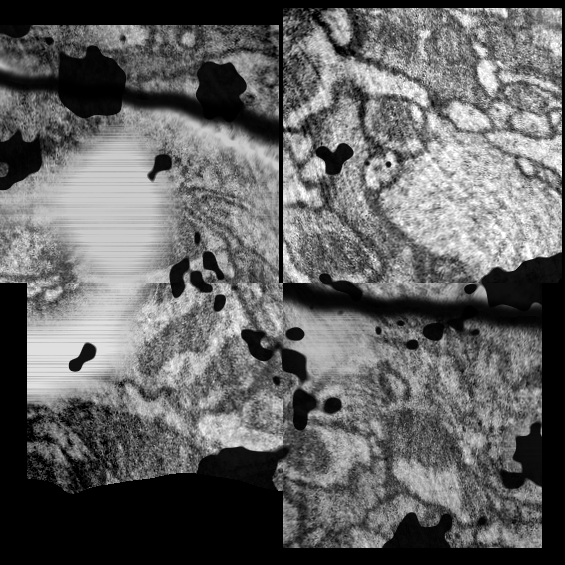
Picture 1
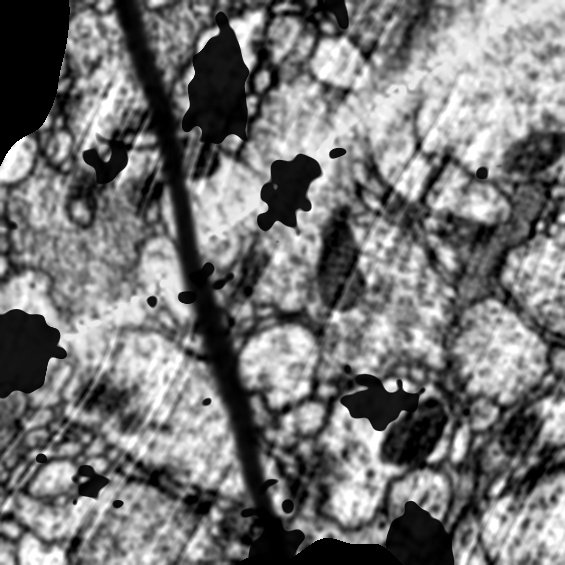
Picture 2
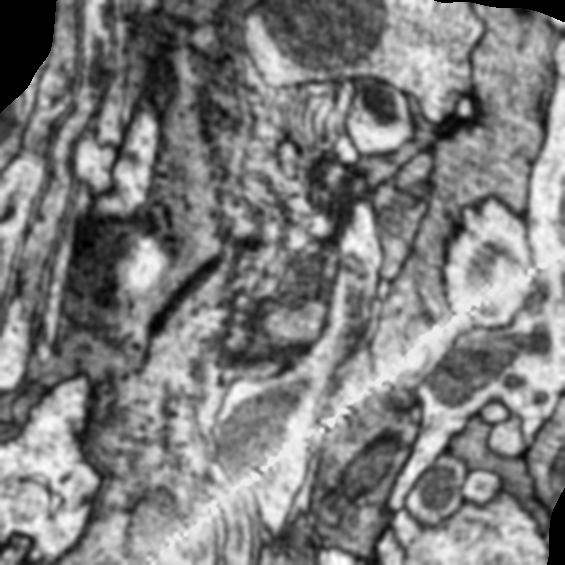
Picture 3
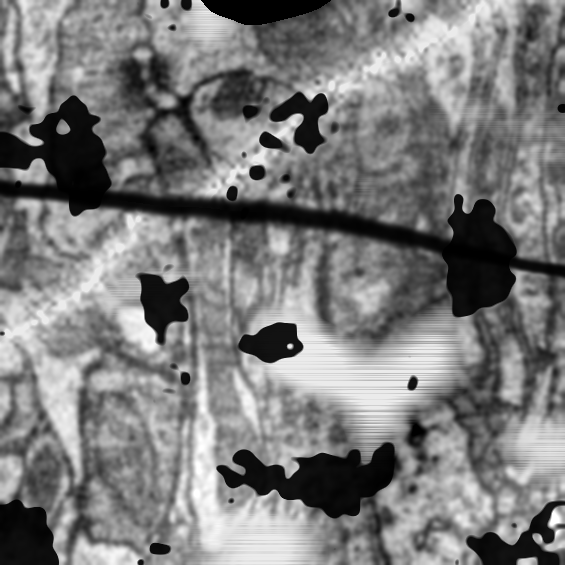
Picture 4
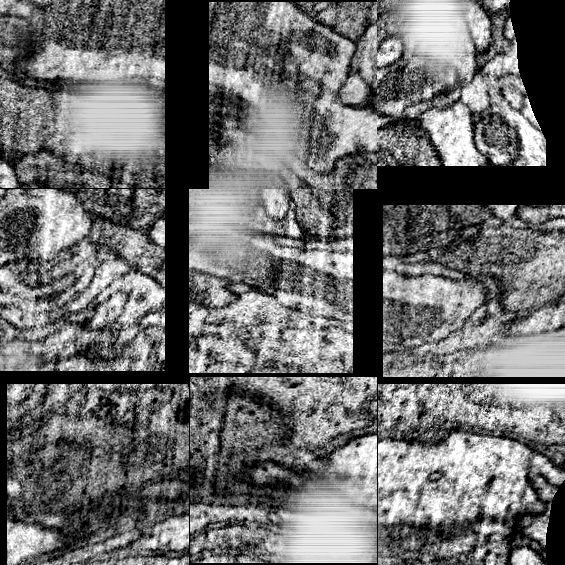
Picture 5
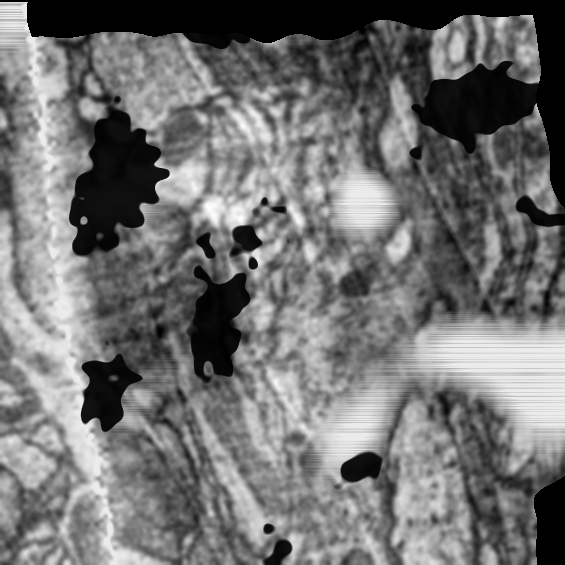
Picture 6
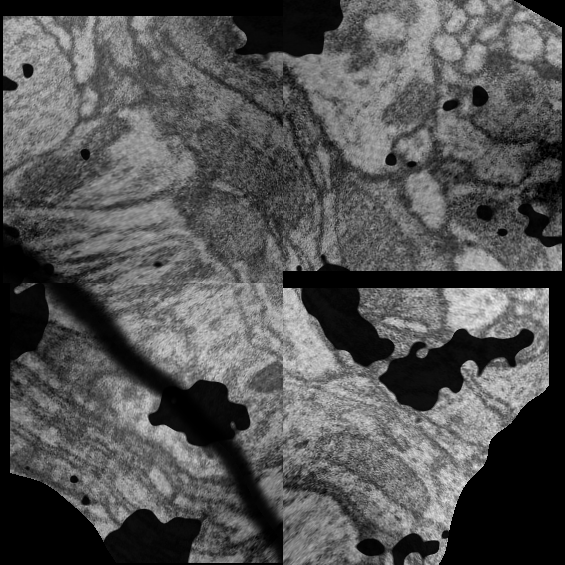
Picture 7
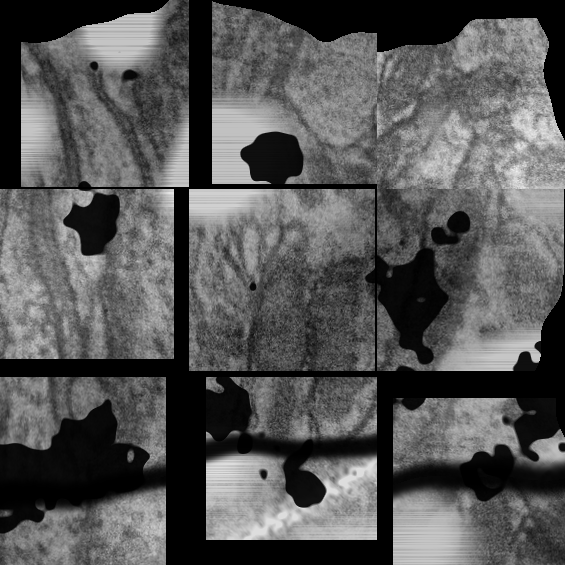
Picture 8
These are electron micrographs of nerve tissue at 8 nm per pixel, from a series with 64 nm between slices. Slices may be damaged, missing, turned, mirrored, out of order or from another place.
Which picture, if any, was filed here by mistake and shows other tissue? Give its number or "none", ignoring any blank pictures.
2

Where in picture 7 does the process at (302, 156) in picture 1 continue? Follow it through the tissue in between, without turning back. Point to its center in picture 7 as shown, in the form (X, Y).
(417, 147)

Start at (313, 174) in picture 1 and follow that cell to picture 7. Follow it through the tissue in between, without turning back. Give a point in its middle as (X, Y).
(505, 162)

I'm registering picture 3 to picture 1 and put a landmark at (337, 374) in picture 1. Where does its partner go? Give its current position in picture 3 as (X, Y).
(293, 93)

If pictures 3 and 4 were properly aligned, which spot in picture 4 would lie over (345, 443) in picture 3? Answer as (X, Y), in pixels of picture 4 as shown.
(165, 442)

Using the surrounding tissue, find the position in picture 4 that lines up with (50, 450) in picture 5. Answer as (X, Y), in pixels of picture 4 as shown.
(369, 135)

